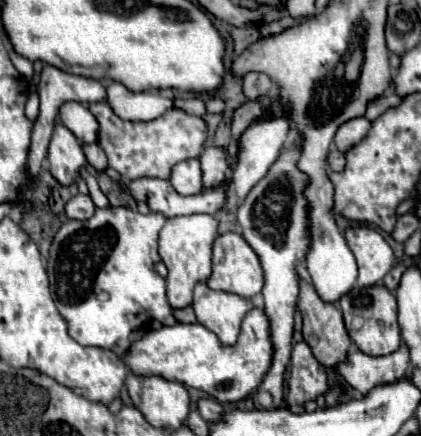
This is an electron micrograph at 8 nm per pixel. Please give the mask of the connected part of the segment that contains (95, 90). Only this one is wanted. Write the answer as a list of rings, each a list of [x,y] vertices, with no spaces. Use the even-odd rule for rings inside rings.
[[[50,64],[44,66],[44,70],[40,73],[39,78],[38,96],[40,99],[40,110],[38,120],[34,122],[34,128],[32,128],[32,142],[30,142],[28,164],[26,164],[26,174],[28,174],[30,180],[36,180],[38,178],[40,168],[42,168],[42,160],[48,154],[48,142],[50,142],[52,128],[54,128],[54,122],[56,122],[56,116],[58,116],[58,108],[64,102],[70,102],[70,100],[84,102],[84,104],[106,100],[106,88],[98,80],[76,76],[76,74],[68,74],[68,72],[64,72],[64,70],[56,68],[56,66],[50,66]]]

